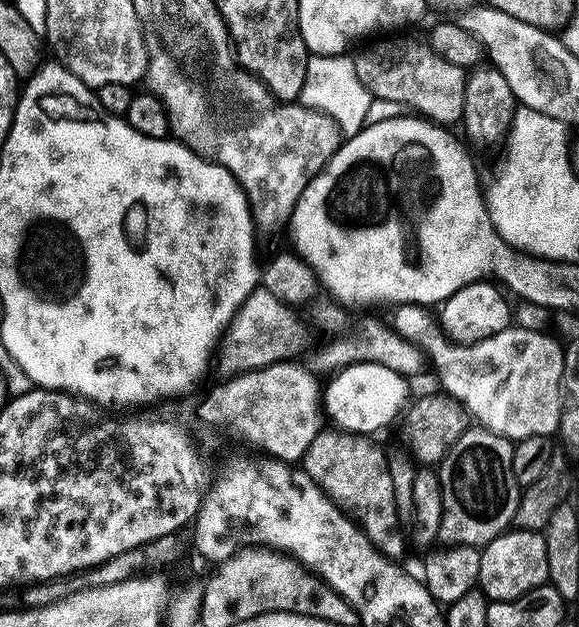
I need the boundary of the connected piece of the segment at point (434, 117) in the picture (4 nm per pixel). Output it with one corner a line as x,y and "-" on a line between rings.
379,38
383,39
369,44
364,51
354,52
353,55
357,77
361,77
361,85
365,85
365,89
371,96
385,101
404,103
412,112
418,113
422,118
433,123
440,125
458,124
463,117
468,72
439,55
430,42
424,41
422,43
419,39

